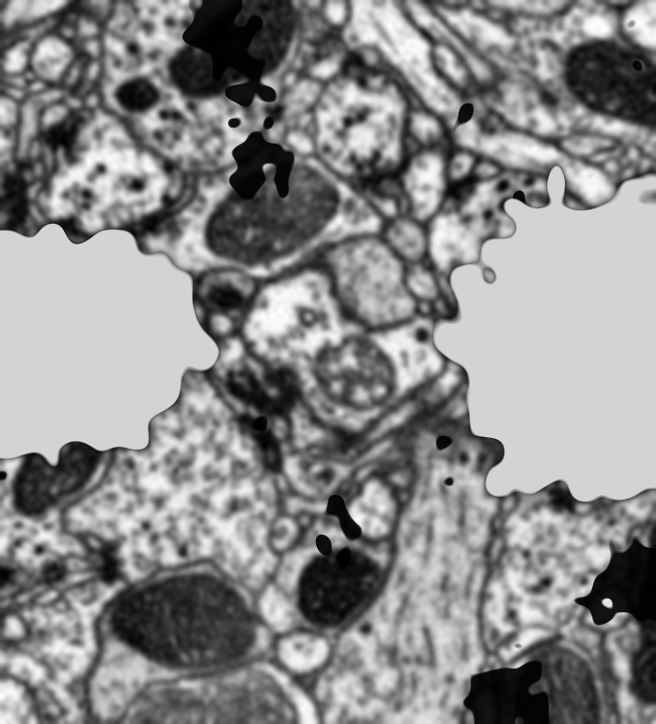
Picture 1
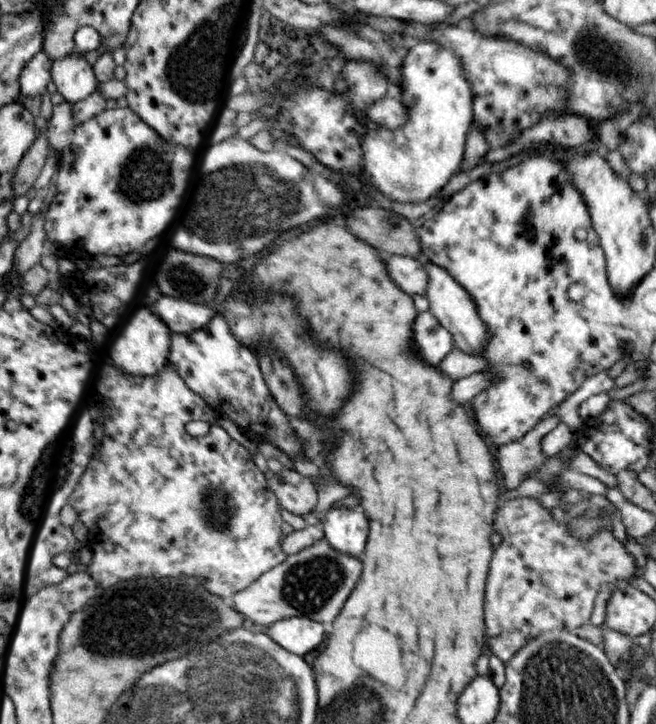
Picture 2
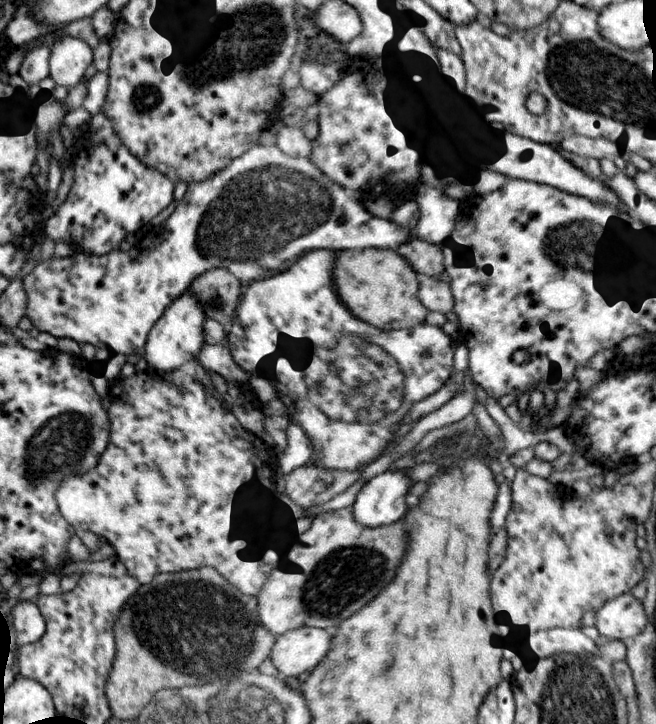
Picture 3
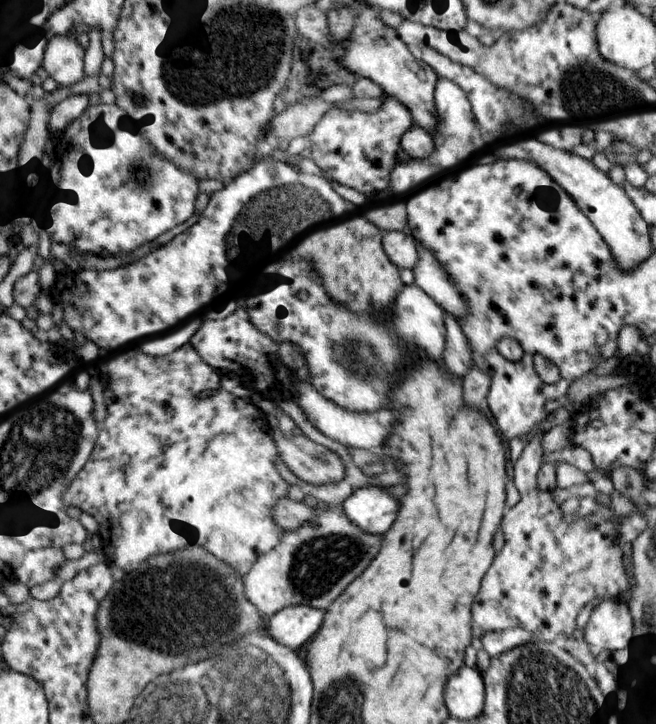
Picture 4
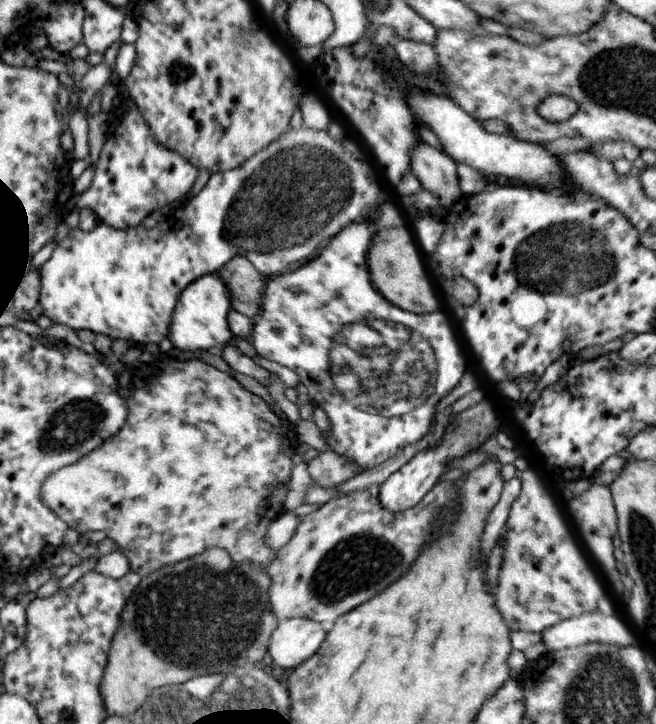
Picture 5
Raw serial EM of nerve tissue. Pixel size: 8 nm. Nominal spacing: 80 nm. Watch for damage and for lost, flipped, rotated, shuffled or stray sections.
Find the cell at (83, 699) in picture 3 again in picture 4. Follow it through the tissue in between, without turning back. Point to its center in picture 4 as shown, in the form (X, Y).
(55, 643)

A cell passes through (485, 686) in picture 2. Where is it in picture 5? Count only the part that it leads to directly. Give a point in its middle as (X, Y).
(498, 722)

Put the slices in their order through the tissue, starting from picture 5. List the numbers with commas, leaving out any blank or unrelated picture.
5, 3, 1, 4, 2

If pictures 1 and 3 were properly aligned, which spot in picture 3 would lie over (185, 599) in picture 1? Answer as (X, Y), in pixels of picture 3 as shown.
(183, 604)

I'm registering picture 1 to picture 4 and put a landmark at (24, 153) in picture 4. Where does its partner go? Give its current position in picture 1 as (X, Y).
(13, 149)

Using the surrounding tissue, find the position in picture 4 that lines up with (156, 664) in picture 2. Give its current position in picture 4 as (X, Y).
(173, 659)

